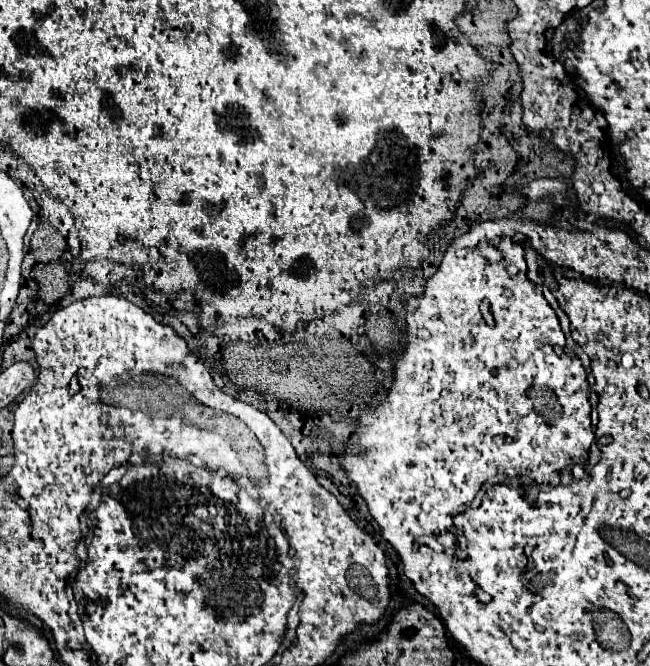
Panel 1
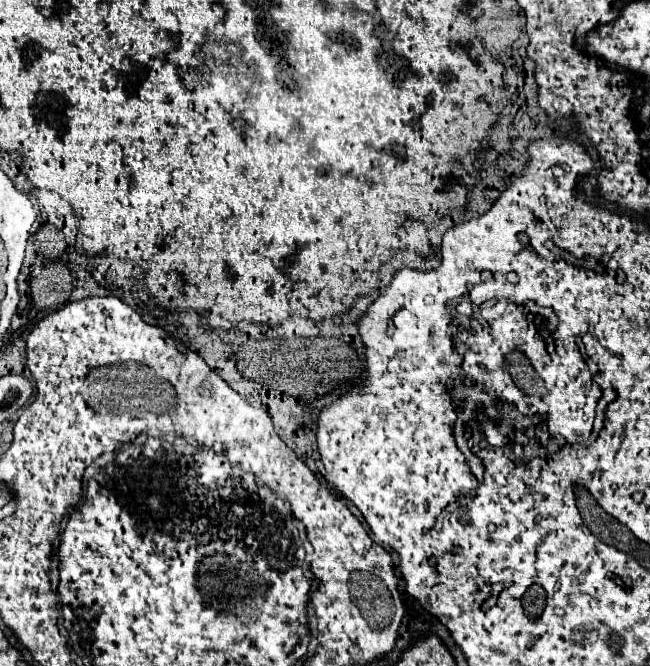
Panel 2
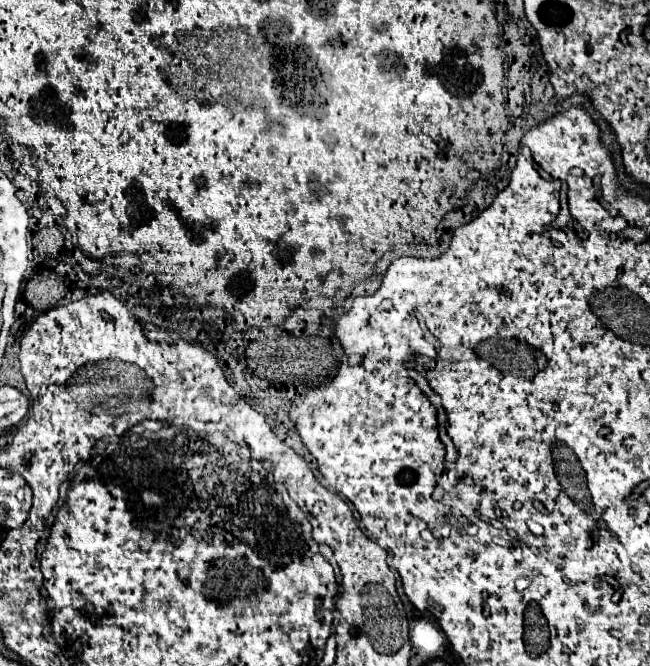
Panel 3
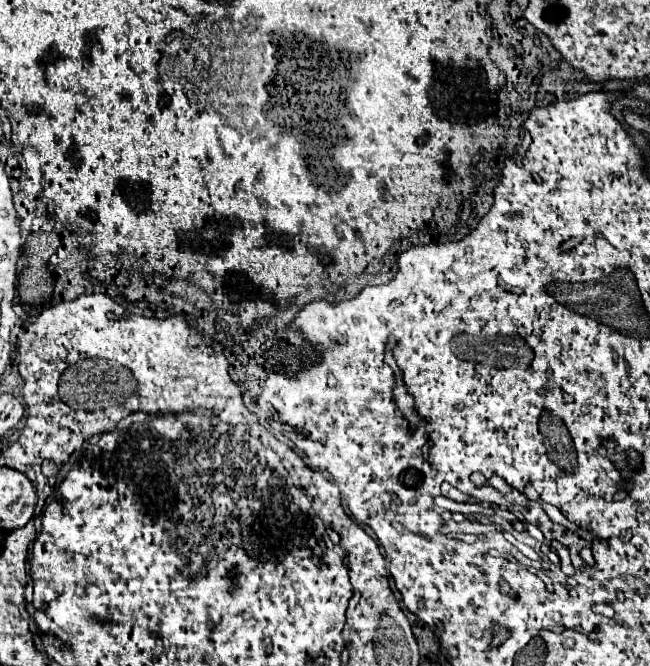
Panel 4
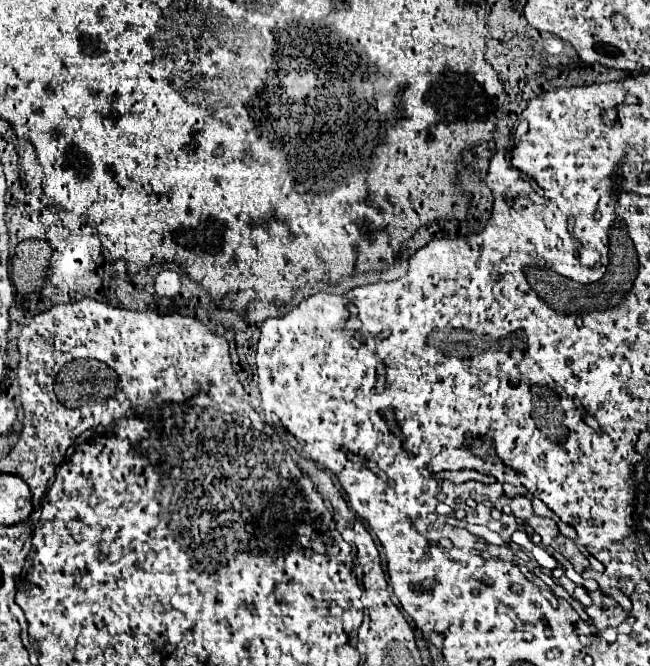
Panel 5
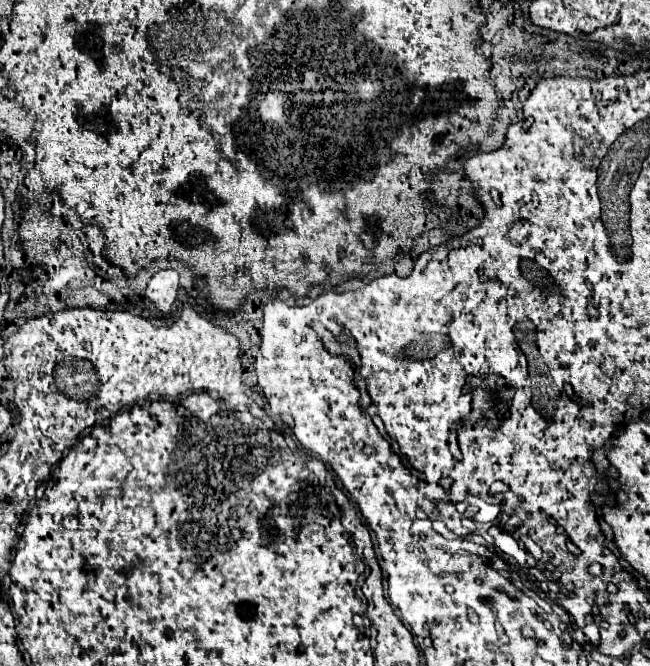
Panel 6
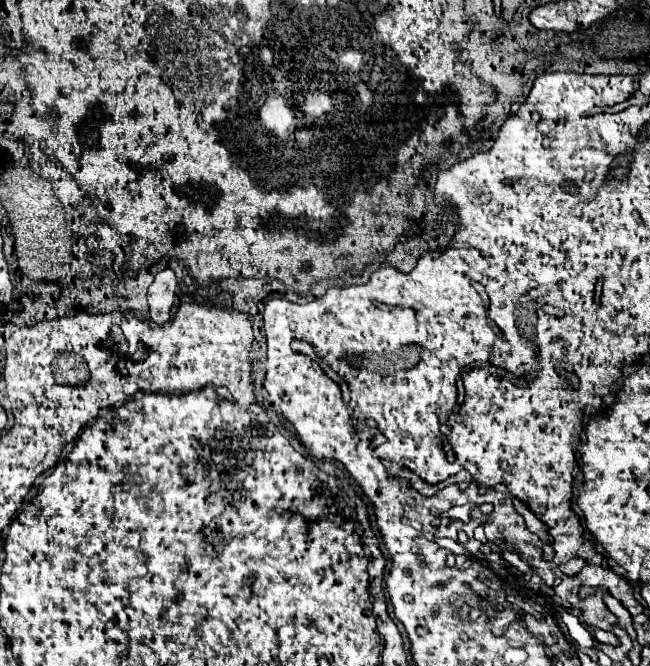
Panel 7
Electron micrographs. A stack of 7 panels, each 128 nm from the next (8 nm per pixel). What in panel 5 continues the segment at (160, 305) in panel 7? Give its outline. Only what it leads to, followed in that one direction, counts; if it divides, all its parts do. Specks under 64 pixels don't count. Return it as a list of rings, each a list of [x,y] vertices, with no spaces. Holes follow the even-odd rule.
[[[162,270],[154,280],[154,290],[158,296],[176,296],[180,290],[180,276],[174,270]]]

